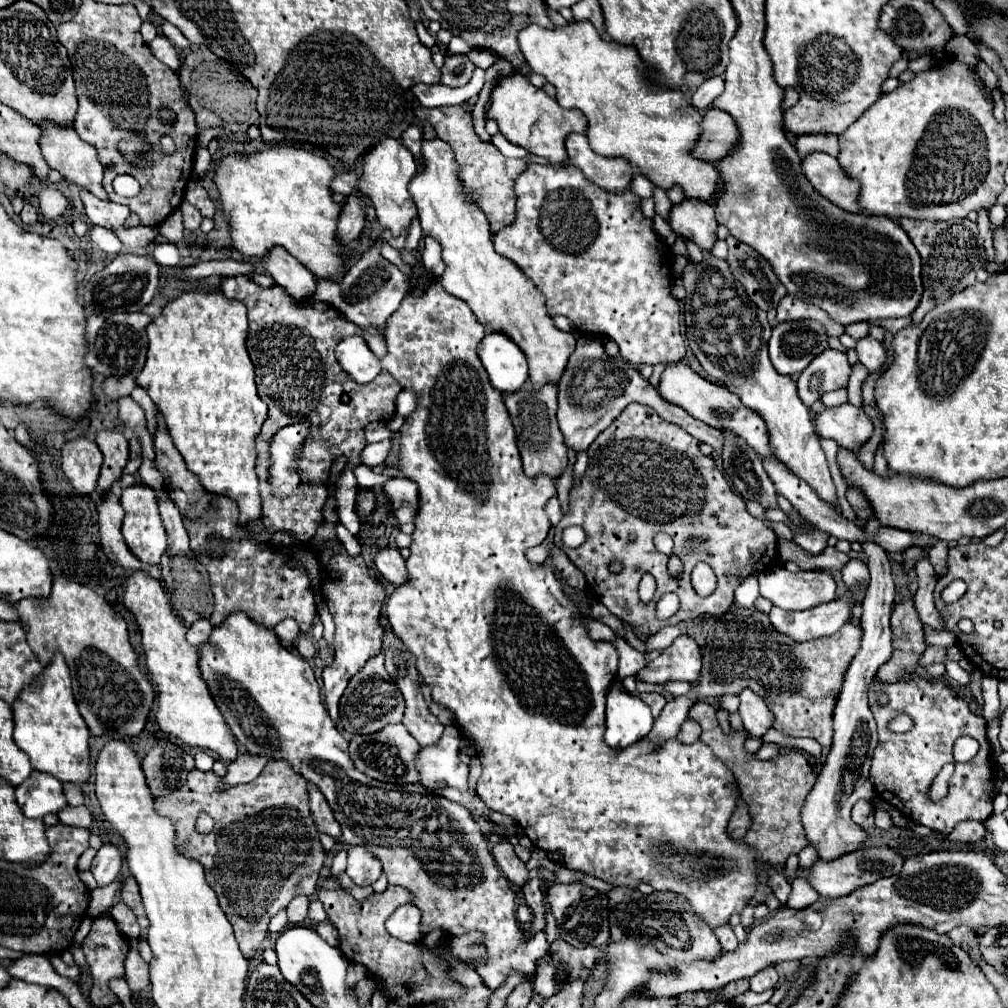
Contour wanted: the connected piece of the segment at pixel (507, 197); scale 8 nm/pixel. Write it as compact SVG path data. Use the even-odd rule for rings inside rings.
M468 103L454 105L454 107L438 107L438 119L430 122L438 138L450 144L456 163L460 167L458 177L464 187L464 195L478 205L478 209L486 215L490 223L490 233L496 235L502 227L510 225L510 221L516 219L516 193L514 183L518 175L528 169L528 161L524 159L508 159L494 149L494 145L484 143L476 133L472 125L472 107Z

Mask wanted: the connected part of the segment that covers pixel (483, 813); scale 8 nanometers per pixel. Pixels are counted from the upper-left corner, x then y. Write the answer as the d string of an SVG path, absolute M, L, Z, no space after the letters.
M446 727L442 741L430 749L420 749L418 753L418 767L420 767L420 783L426 785L428 789L434 789L434 793L456 801L460 805L464 805L472 815L476 817L484 817L486 821L490 821L490 809L482 803L482 799L478 797L478 793L474 789L470 789L468 785L468 765L464 765L460 761L458 755L458 745L460 745L460 733L456 727Z

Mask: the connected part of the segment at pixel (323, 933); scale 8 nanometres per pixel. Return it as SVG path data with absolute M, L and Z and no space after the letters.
M324 919L324 921L320 921L320 923L318 923L316 933L318 933L324 941L328 941L330 945L338 947L338 931L334 929L334 925L330 925L330 921L328 921L328 919Z

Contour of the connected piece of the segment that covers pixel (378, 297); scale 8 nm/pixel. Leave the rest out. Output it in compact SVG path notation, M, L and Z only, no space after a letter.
M388 231L380 233L378 243L374 243L360 259L354 261L352 269L346 273L342 283L318 280L315 292L303 303L303 306L320 301L334 306L348 321L356 323L358 327L380 327L380 325L384 325L386 319L400 307L402 299L406 297L406 293L410 289L406 275L380 255L380 243L386 241L392 245L390 237L392 235Z

